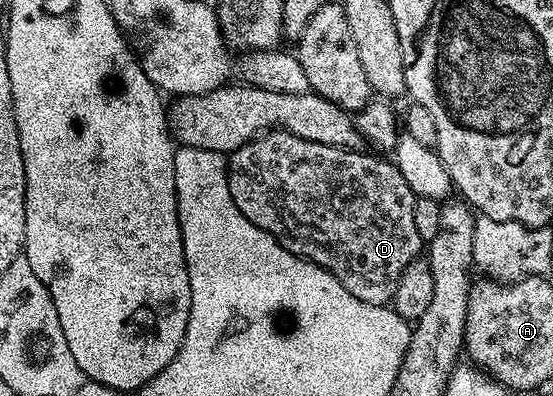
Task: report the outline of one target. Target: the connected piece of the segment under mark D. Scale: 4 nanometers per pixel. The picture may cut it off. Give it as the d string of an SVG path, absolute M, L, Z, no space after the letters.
M276 128L260 134L258 138L252 138L241 148L231 151L227 158L227 183L237 208L241 208L243 215L253 224L257 224L257 228L269 232L289 252L308 258L310 262L317 263L333 276L337 276L337 280L341 280L341 284L345 284L345 288L349 288L349 292L357 296L357 300L365 300L365 304L374 306L386 306L395 297L397 284L401 280L401 272L405 272L405 268L414 258L420 257L422 250L419 249L424 249L425 244L421 236L417 236L417 223L413 216L416 194L410 190L409 184L405 182L404 176L394 161L382 162L381 159L367 153L358 150L342 150L329 144L305 140L301 136L293 136L288 130Z

